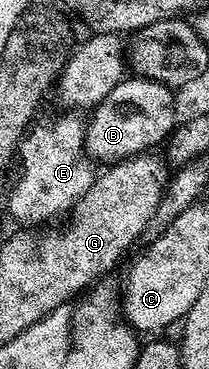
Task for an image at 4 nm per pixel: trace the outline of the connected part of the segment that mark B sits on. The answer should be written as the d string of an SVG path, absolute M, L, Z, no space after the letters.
M130 75L112 91L92 111L94 118L86 124L86 151L95 162L113 163L137 157L140 153L151 152L167 140L176 128L174 116L173 88L151 78Z

